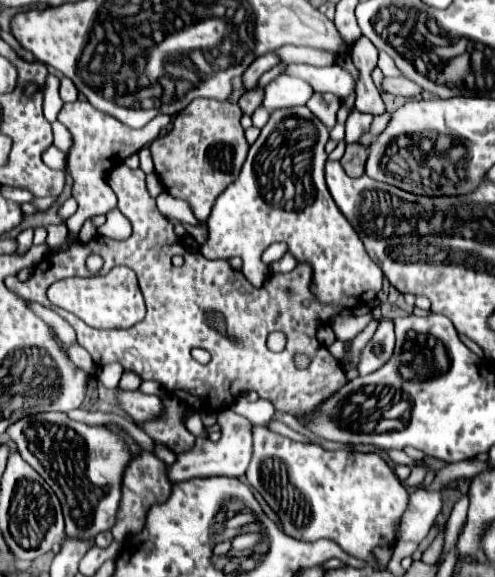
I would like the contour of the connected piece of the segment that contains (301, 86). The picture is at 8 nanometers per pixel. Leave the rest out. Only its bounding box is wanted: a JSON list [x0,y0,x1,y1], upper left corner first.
[262,74,314,112]

